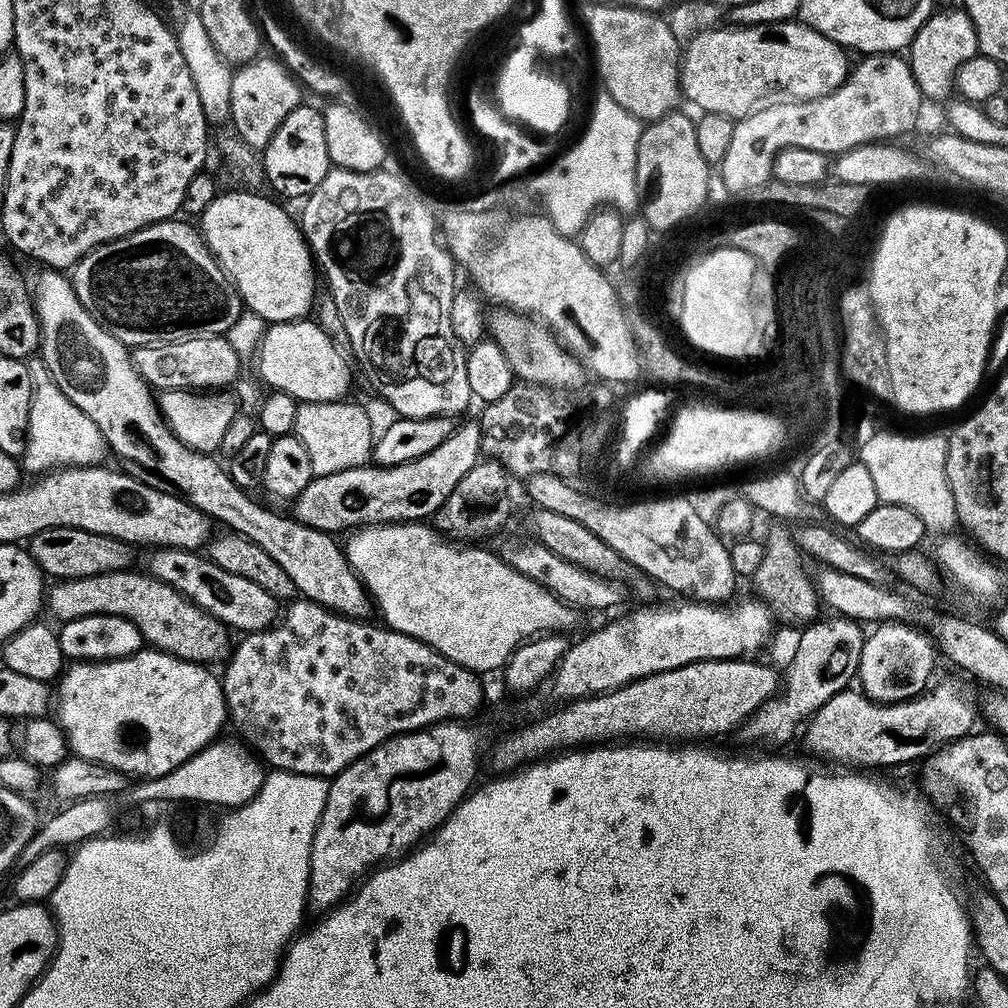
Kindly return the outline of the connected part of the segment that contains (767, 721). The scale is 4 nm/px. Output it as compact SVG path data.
M843 616L818 621L809 623L801 634L779 693L763 703L742 726L745 738L768 747L765 749L781 749L778 747L786 745L803 722L810 720L834 694L845 691L851 685L850 680L857 677L866 637L861 630L863 627L857 621Z

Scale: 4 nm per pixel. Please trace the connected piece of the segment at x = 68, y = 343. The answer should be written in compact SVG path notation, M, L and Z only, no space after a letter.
M40 270L36 281L31 281L30 291L40 328L38 356L44 360L48 375L54 378L62 394L66 394L66 398L70 398L70 402L74 402L74 406L78 406L78 410L82 410L82 414L86 414L86 418L90 418L90 422L98 426L98 430L104 436L105 445L111 451L113 448L126 463L136 467L134 472L139 479L149 484L151 488L179 494L190 506L196 507L198 511L208 516L210 521L217 525L224 524L220 526L262 546L262 550L266 550L266 554L270 554L270 558L274 558L274 562L278 562L278 566L282 566L282 570L290 574L297 593L303 599L313 600L328 611L339 612L340 615L349 618L367 617L364 615L368 612L368 604L370 608L368 589L361 584L360 577L349 568L337 537L306 526L291 515L278 516L270 509L263 508L258 501L248 497L250 495L245 489L235 484L223 467L220 469L215 455L196 452L182 443L160 415L153 389L132 363L132 353L128 345L114 338L114 334L110 334L89 314L86 306L82 306L71 279L63 271Z

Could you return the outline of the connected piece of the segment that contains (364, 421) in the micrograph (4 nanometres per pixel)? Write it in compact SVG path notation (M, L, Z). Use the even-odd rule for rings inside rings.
M349 401L298 404L293 433L309 451L311 470L315 476L367 465L375 444L375 431L367 412Z

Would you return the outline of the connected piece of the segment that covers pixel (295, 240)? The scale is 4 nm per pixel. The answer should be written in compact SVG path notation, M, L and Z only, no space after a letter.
M243 190L244 192L221 191L206 206L206 210L198 217L198 228L203 235L209 250L216 257L217 263L228 274L229 280L236 286L245 309L260 315L266 322L281 324L287 320L305 319L313 311L314 295L312 296L312 268L314 257L308 241L305 240L300 225L295 219L288 217L284 208L279 208L273 197L259 196L259 191Z

